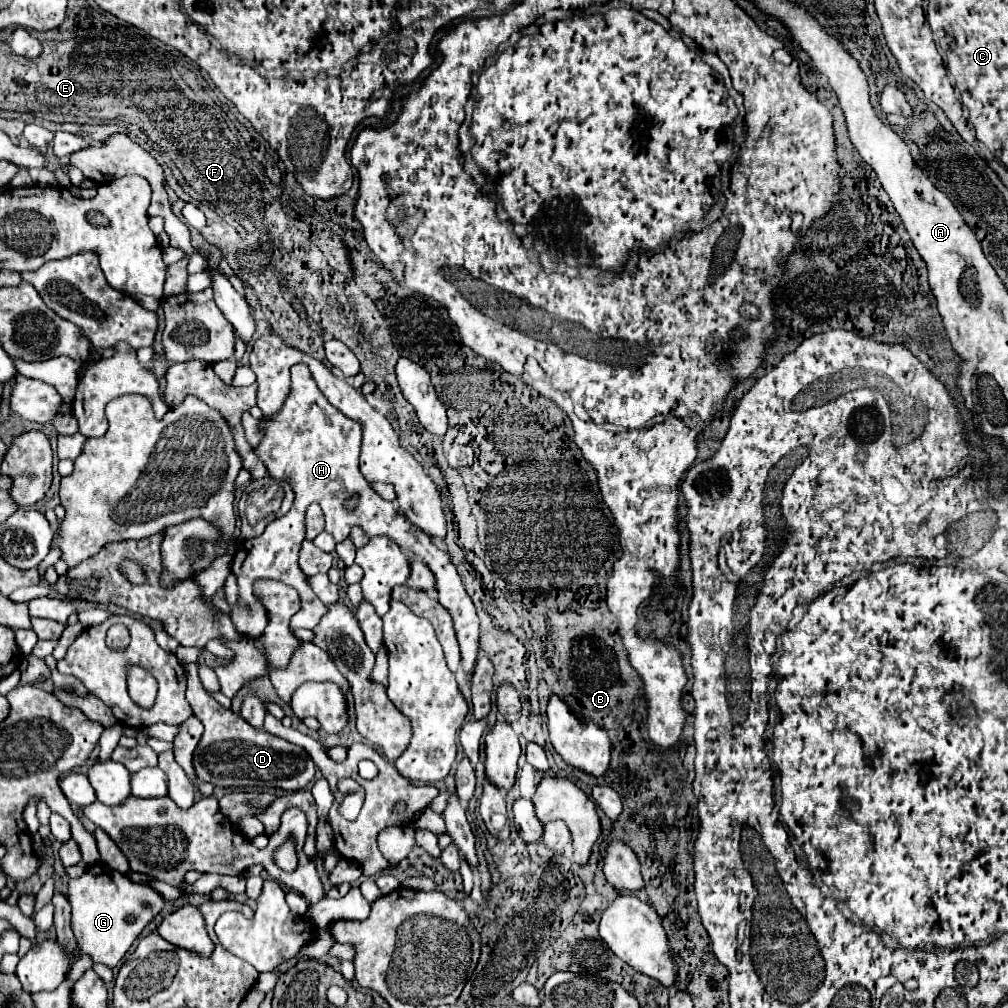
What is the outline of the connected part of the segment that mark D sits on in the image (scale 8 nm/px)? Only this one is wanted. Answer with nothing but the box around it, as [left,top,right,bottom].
[186,664,316,792]

